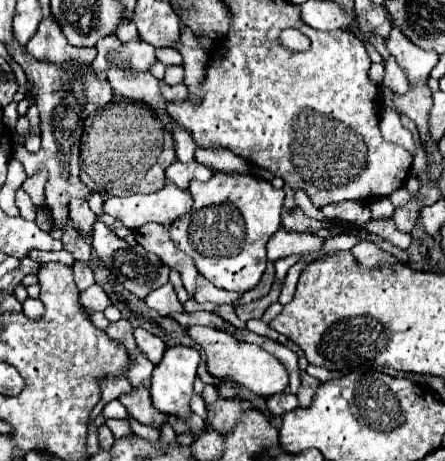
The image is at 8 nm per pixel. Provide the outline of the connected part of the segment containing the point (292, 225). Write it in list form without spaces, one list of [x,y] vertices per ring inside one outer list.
[[[287,184],[283,186],[285,190],[285,200],[283,200],[283,226],[287,230],[293,230],[293,232],[317,232],[319,228],[331,228],[331,232],[341,232],[341,226],[337,226],[335,222],[321,222],[321,220],[313,220],[309,216],[305,216],[295,200],[293,200],[293,194],[295,190],[291,190]]]

